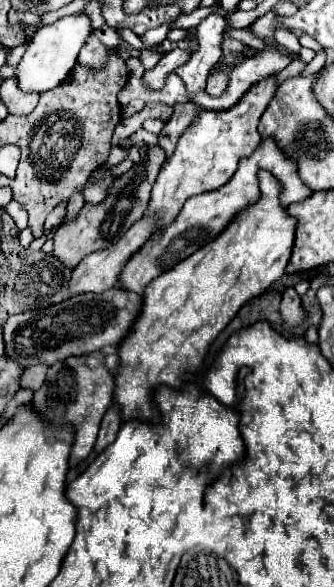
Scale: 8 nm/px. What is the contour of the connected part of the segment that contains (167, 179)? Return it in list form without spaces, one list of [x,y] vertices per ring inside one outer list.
[[[263,79],[263,83],[255,83],[255,87],[251,87],[251,91],[247,91],[247,95],[243,95],[243,99],[239,99],[239,103],[231,107],[231,111],[199,111],[195,121],[179,137],[173,155],[159,171],[159,177],[153,185],[151,203],[145,215],[153,215],[155,211],[159,213],[161,221],[157,223],[157,229],[173,221],[189,197],[205,191],[215,191],[225,185],[235,175],[239,161],[247,155],[253,155],[255,147],[259,147],[261,143],[257,131],[259,119],[275,97],[277,87],[279,85],[275,79]]]

